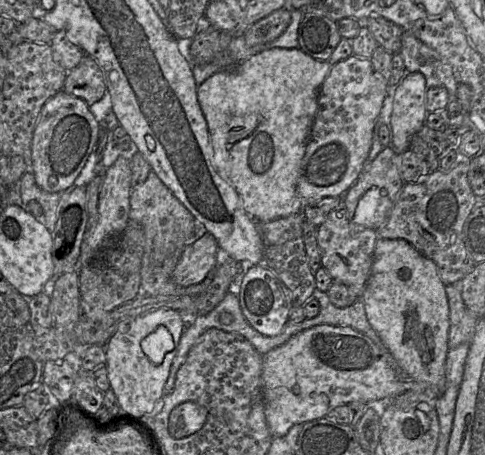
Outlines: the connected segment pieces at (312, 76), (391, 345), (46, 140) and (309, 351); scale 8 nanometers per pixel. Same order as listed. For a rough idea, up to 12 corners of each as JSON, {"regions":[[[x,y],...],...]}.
{"regions":[[[270,48],[197,89],[213,166],[261,222],[297,180],[332,65]],[[378,237],[361,300],[397,365],[445,389],[449,304],[436,264]],[[60,90],[42,107],[31,166],[44,191],[73,186],[100,123]],[[348,326],[263,355],[272,437],[396,393],[377,345]]]}

